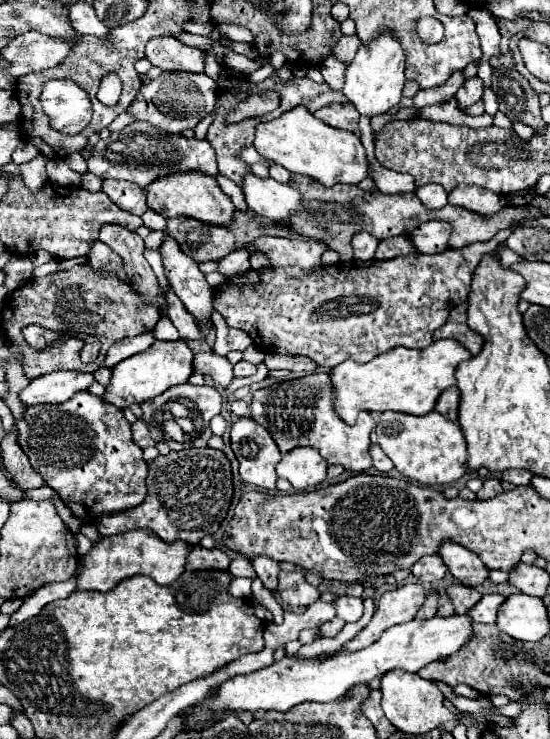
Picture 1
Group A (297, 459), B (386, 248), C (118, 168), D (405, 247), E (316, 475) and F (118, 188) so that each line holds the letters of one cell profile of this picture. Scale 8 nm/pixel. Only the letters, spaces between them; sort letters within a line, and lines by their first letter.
A E
B D
C
F

